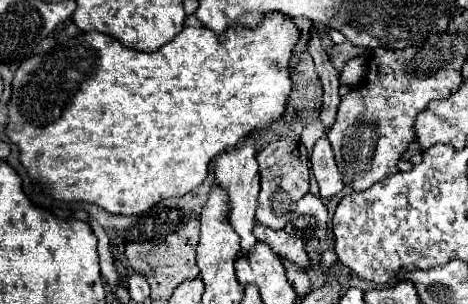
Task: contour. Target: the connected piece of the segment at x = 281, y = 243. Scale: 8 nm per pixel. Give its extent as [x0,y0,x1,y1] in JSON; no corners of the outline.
[254,223,310,269]

